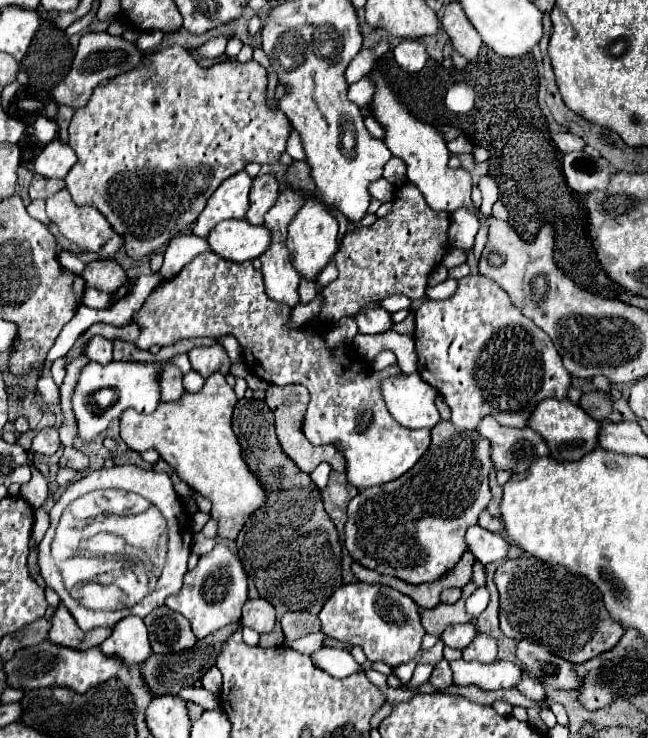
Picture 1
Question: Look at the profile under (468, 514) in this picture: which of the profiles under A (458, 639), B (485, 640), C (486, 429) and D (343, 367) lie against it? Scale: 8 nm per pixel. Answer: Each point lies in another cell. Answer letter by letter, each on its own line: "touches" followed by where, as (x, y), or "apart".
A: apart
B: apart
C: touches (490, 445)
D: touches (408, 470)

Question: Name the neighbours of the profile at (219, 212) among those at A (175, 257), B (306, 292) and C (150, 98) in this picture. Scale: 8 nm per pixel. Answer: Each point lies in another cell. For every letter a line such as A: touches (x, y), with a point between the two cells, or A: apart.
A: touches (198, 235)
B: apart
C: touches (214, 192)

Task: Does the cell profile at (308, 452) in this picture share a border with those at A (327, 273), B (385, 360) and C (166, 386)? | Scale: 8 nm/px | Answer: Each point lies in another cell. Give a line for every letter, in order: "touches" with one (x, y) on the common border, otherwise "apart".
A: apart
B: apart
C: apart

